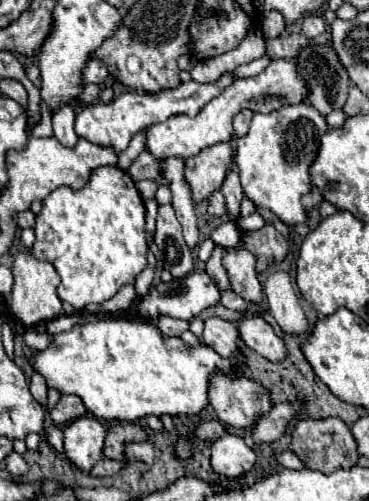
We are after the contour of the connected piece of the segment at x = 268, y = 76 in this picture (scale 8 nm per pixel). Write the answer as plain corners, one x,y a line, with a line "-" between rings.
273,59
259,75
237,79
219,97
211,99
195,117
175,115
163,123
151,125
145,135
145,149
157,159
169,159
169,157
189,159
189,157
201,153
203,149
207,149
209,145
231,141
233,117
241,109
251,109
255,113
271,113
271,111
279,109
283,103
299,103
305,97
307,97
307,87
297,75
295,61

